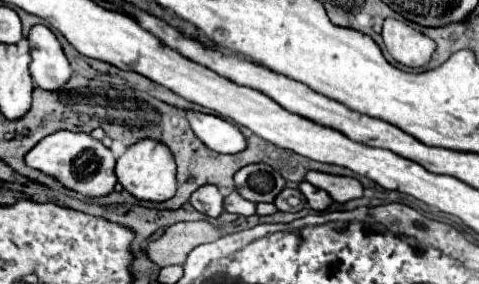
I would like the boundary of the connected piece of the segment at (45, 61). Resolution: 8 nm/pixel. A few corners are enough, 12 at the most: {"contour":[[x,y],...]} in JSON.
{"contour":[[47,26],[31,28],[31,76],[37,88],[63,90],[73,70]]}

